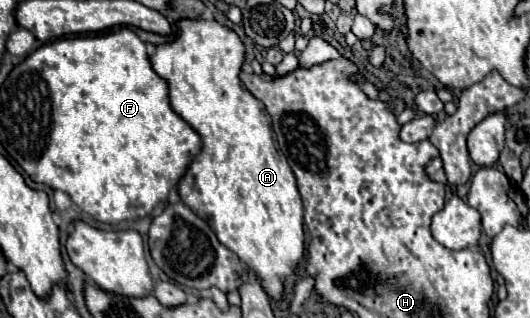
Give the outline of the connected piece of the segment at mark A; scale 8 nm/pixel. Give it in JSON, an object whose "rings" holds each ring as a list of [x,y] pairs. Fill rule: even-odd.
{"rings":[[[182,20],[180,36],[172,44],[156,46],[156,54],[150,56],[150,62],[154,72],[168,82],[168,96],[174,112],[184,118],[204,142],[202,152],[192,160],[186,176],[180,180],[178,194],[182,202],[204,218],[218,240],[254,272],[268,298],[282,302],[286,288],[296,282],[306,252],[304,206],[296,188],[296,178],[274,138],[272,120],[264,104],[248,92],[238,76],[244,62],[244,44],[234,30],[220,26],[216,20]]]}

